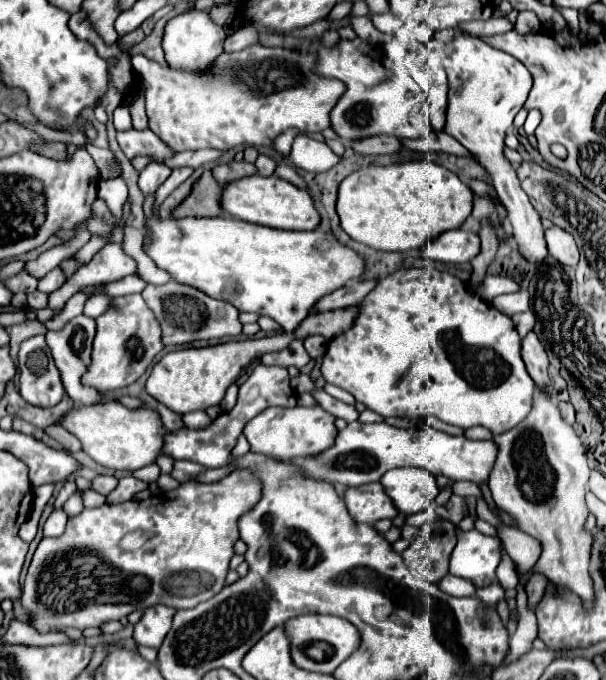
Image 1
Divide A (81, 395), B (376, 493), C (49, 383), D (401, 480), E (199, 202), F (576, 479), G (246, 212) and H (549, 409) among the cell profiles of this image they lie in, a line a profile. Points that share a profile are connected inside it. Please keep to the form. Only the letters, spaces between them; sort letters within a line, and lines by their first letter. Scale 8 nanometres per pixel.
A
B
C
D
E
F H
G

